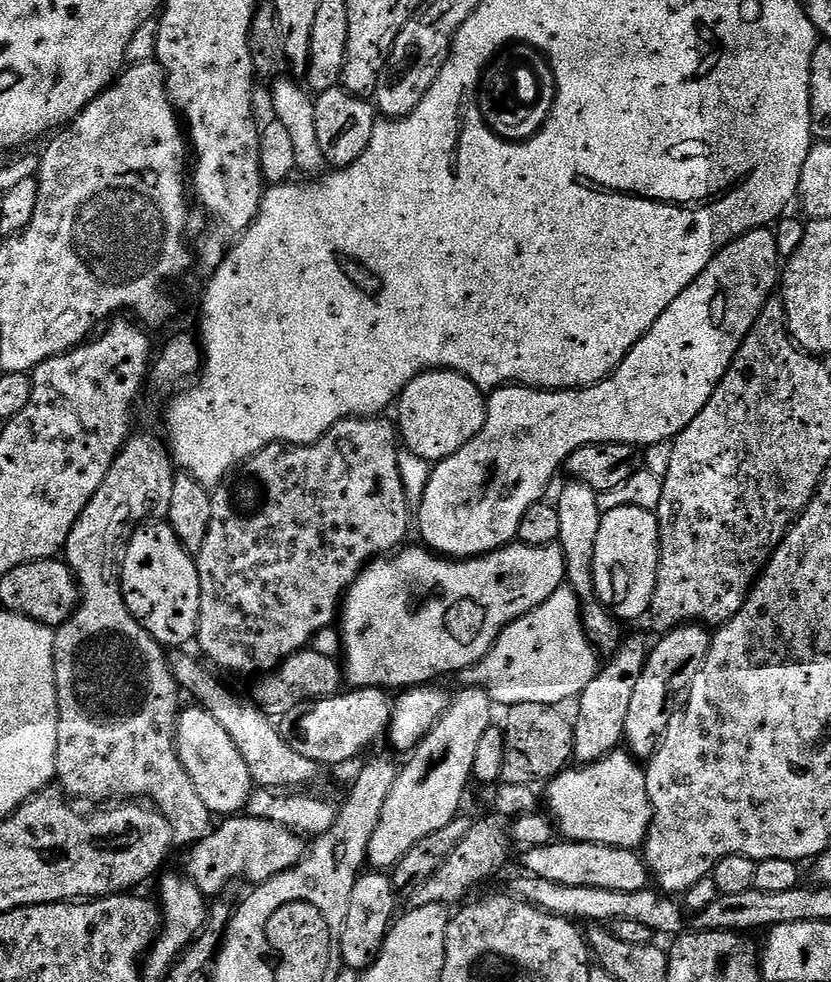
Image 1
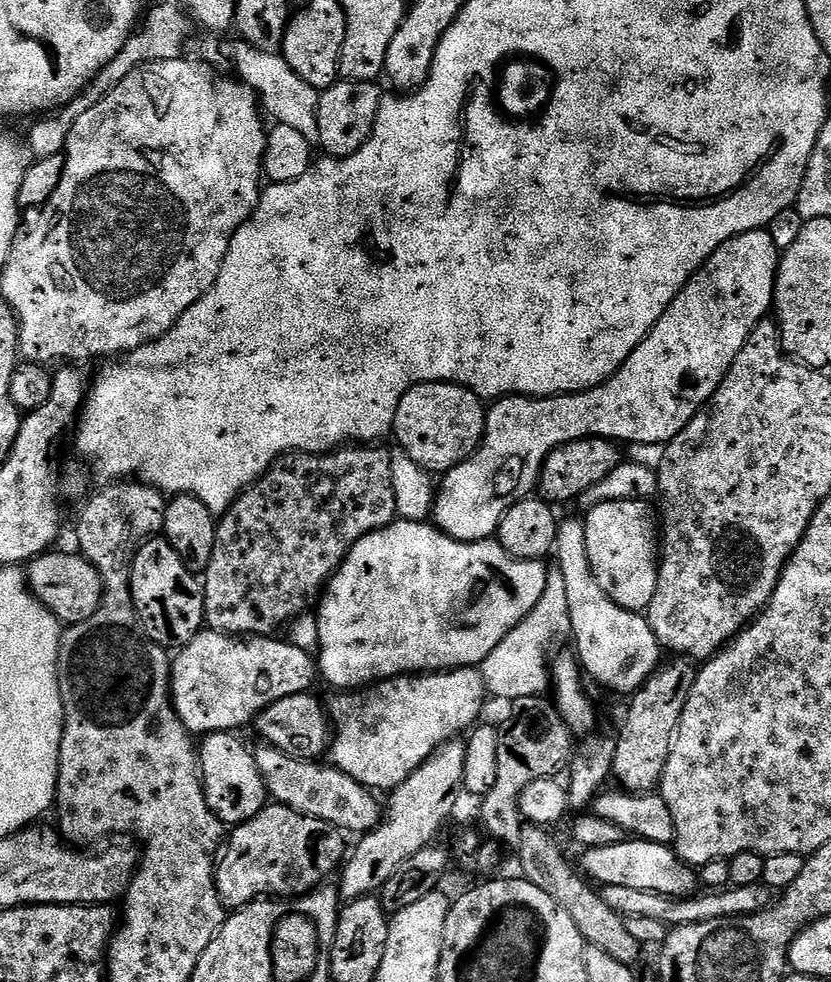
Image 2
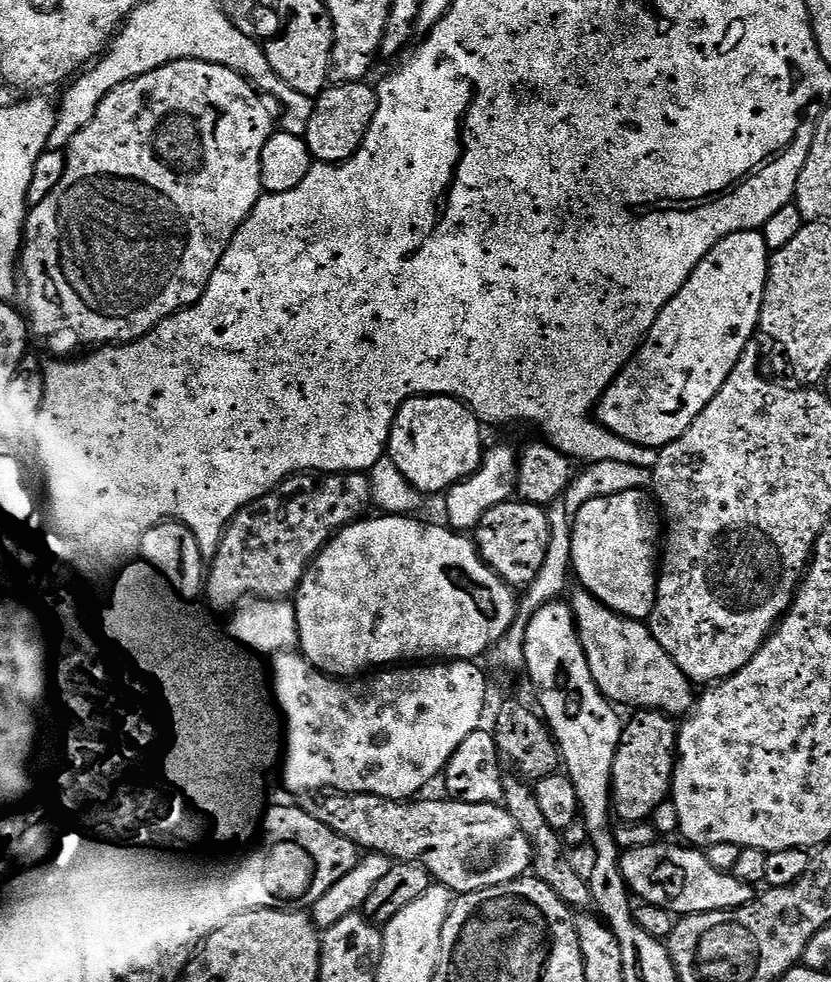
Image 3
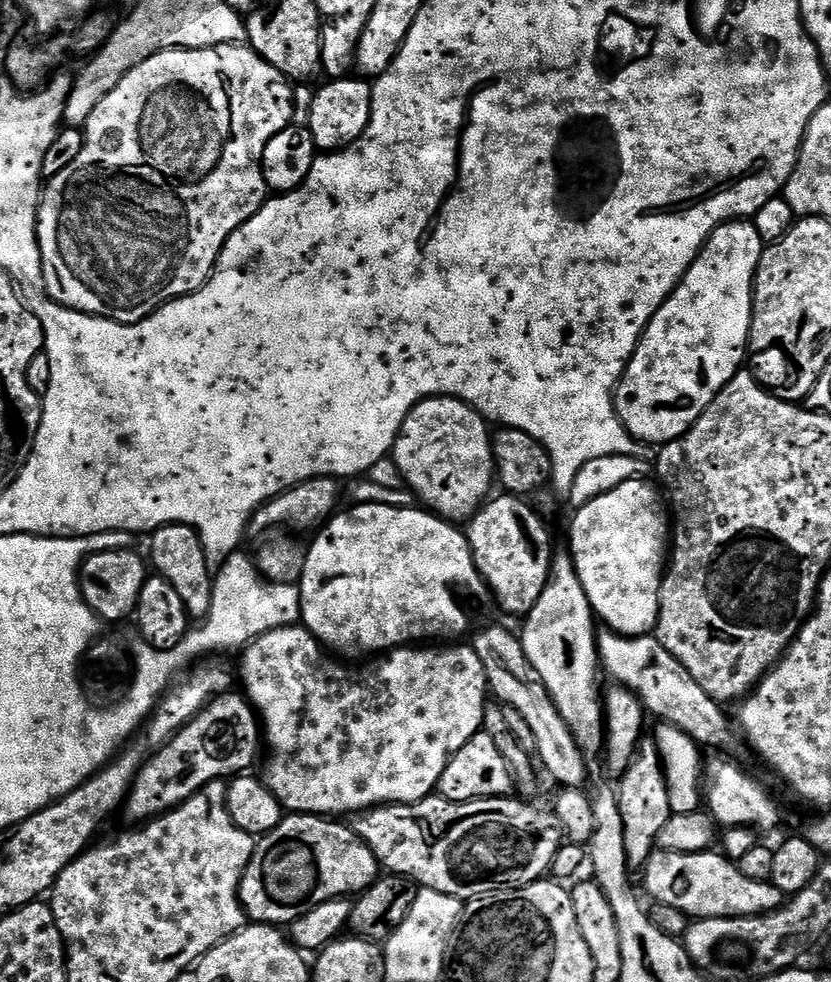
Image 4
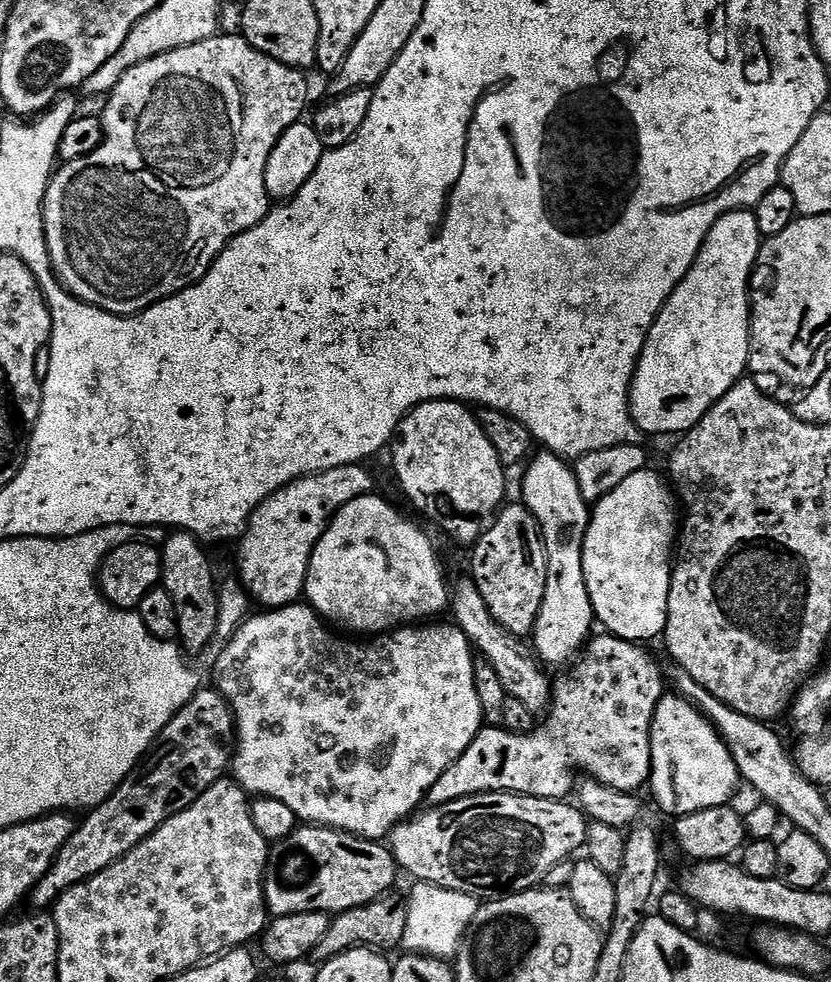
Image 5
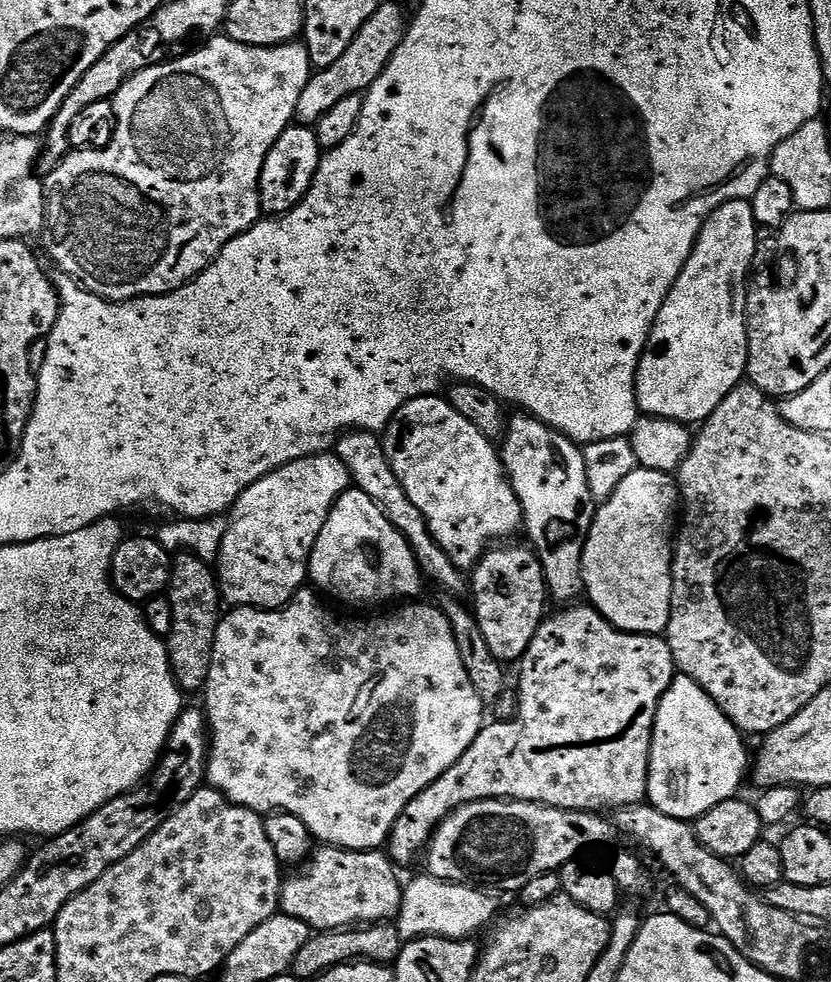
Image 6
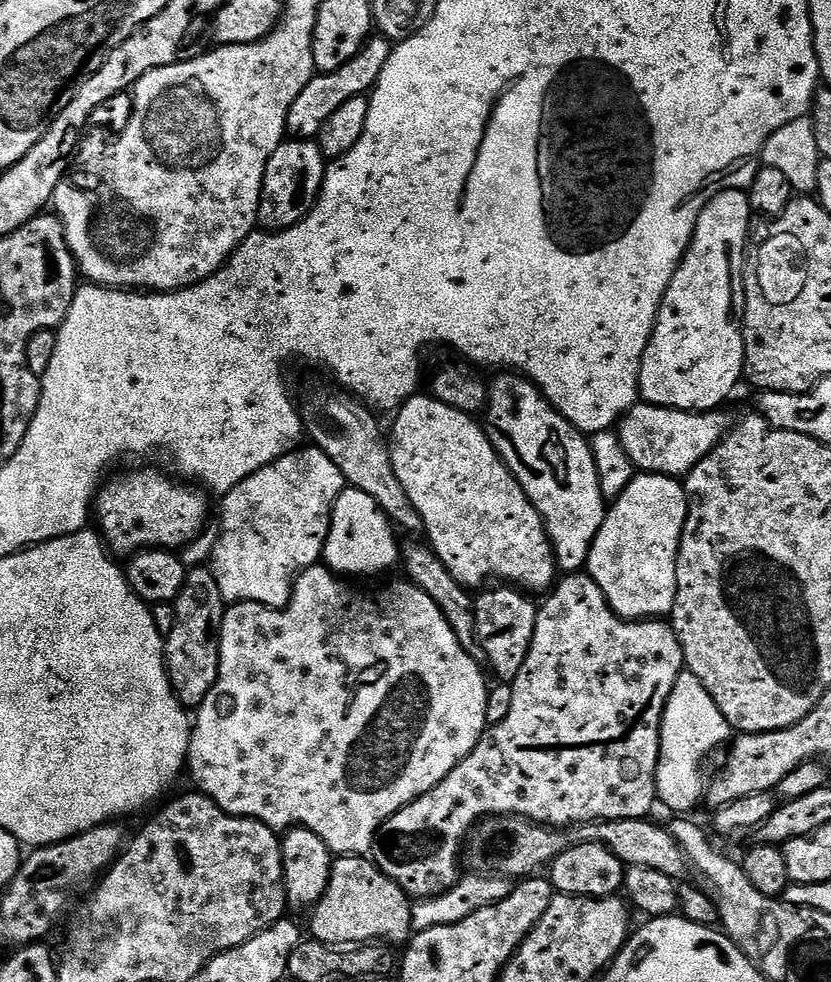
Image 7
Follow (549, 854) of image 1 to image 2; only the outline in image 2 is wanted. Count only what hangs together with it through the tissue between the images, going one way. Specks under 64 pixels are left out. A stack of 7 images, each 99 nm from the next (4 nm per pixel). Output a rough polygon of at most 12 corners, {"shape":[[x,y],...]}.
{"shape":[[625,838],[587,849],[600,886],[693,895],[698,876],[675,847]]}

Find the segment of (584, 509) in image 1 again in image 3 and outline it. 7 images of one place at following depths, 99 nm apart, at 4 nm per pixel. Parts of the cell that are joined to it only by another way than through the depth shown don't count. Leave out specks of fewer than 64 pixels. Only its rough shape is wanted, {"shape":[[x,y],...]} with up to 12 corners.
{"shape":[[570,597],[601,694],[683,718],[694,685],[647,623]]}

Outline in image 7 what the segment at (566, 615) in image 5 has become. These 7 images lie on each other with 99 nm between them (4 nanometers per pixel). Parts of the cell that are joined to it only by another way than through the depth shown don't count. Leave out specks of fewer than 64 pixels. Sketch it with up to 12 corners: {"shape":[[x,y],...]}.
{"shape":[[519,374],[488,441],[544,519],[561,573],[604,521],[591,443]]}

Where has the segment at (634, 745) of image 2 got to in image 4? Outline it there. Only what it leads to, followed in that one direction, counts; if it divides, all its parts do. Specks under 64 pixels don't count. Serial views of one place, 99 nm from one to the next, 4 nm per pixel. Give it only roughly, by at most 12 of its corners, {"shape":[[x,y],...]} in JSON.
{"shape":[[655,739],[619,780],[628,866],[642,870],[674,814]]}

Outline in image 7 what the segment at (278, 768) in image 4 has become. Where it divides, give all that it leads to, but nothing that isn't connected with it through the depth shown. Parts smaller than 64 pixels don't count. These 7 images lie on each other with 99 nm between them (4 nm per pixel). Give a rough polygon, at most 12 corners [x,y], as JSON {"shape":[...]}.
{"shape":[[434,598],[233,604],[187,775],[337,857],[489,727]]}

